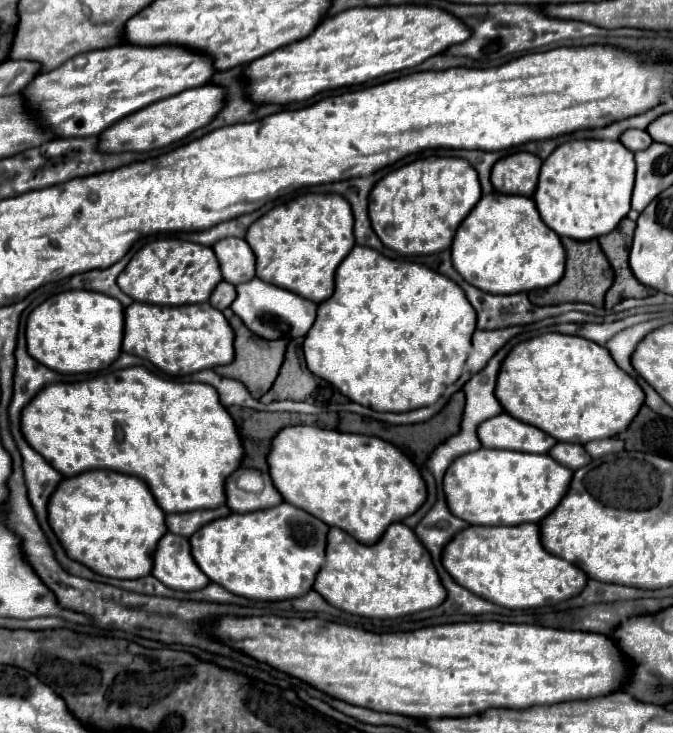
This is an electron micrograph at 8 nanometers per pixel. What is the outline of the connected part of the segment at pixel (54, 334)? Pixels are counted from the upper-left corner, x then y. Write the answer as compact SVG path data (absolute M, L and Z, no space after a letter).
M64 291L38 305L26 323L28 351L42 365L60 373L90 373L120 355L124 307L118 299L96 291Z

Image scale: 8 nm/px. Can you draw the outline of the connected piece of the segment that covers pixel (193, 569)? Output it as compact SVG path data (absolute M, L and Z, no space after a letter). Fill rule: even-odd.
M166 533L154 551L154 569L152 575L160 579L166 587L178 591L196 591L210 583L190 555L188 539L180 535Z

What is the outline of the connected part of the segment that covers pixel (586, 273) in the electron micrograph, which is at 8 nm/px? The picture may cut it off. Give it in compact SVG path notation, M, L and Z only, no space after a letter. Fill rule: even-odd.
M562 239L562 245L566 249L566 273L564 277L548 287L548 289L540 289L540 291L530 291L530 301L538 303L538 305L546 305L550 301L546 299L558 299L558 303L566 303L566 301L582 301L582 303L590 303L594 307L602 307L604 305L604 295L610 289L612 281L614 281L614 271L606 259L606 255L602 253L602 249L598 247L596 239L590 241L574 241L574 239Z

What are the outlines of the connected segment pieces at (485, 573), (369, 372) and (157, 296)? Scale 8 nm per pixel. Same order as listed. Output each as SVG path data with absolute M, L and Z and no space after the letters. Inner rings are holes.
M536 523L510 527L470 525L454 535L452 543L444 547L442 565L464 589L508 609L556 605L576 597L588 581L582 569L544 551Z
M356 245L348 255L346 259L340 263L340 267L336 269L336 291L330 299L322 301L318 305L318 317L314 321L314 325L310 327L306 339L304 339L304 359L306 359L306 365L308 369L322 377L324 381L332 383L334 387L338 387L346 397L350 397L352 401L360 403L360 405L366 405L366 407L372 407L376 411L394 411L394 413L402 413L402 411L412 411L412 409L418 409L418 407L426 407L430 403L434 403L442 391L452 385L460 373L462 373L462 367L464 367L464 361L468 359L468 353L470 353L470 347L472 347L472 333L476 329L476 315L474 315L474 307L470 307L464 291L448 277L424 267L424 265L418 265L418 263L410 263L410 261L396 261L396 259L388 259L386 255L382 255L380 251L376 249L370 249L370 247L362 247L362 245Z
M166 237L142 245L118 275L118 287L134 301L152 305L188 305L208 301L214 287L222 281L218 259L212 247Z

